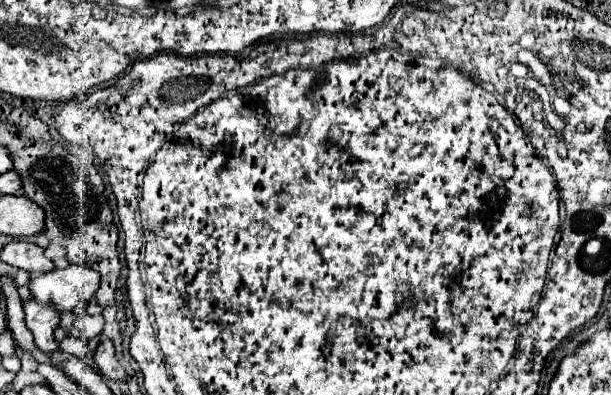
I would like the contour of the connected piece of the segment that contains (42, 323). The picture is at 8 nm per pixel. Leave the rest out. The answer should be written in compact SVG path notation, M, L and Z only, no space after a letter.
M34 298L26 300L22 308L24 308L24 322L32 332L36 346L44 352L58 350L58 344L54 342L54 330L60 324L60 312L52 306L38 304Z

